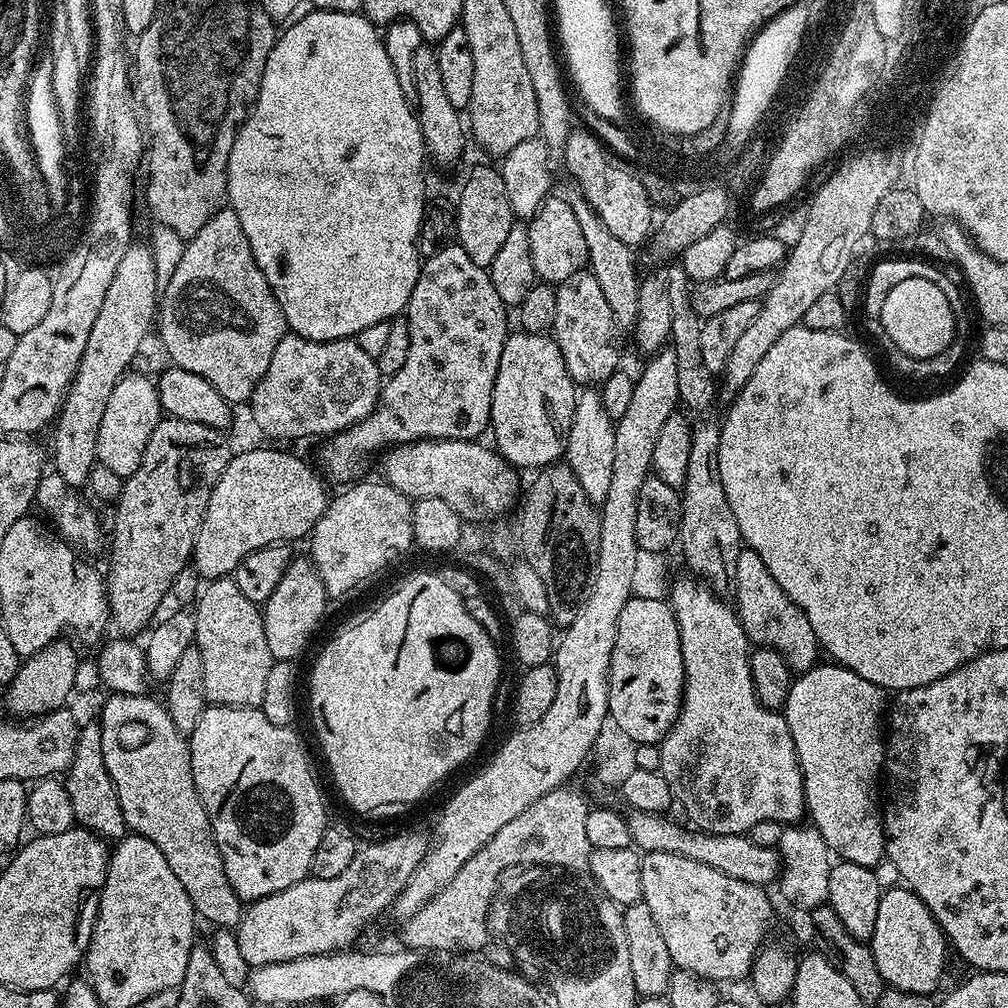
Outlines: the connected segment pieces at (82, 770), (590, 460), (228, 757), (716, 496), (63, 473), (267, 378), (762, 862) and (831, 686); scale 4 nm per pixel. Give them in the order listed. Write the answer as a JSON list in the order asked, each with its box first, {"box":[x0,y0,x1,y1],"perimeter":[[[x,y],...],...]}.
[{"box":[66,723,126,842],"perimeter":[[[99,723],[83,725],[80,736],[76,739],[76,750],[72,765],[66,773],[68,793],[74,806],[76,824],[95,832],[97,836],[108,842],[116,842],[125,835],[126,825],[122,806],[118,802],[118,794],[114,790],[114,782],[106,770],[106,762],[102,752],[102,730]]]},{"box":[566,386,614,505],"perimeter":[[[588,386],[577,395],[572,425],[568,435],[566,463],[578,478],[586,498],[594,505],[603,505],[606,490],[610,490],[610,470],[614,468],[614,427],[613,417],[606,414],[602,406],[602,398],[595,387]]]},{"box":[190,704,330,902],"perimeter":[[[214,704],[205,707],[202,718],[198,718],[198,726],[190,733],[190,747],[192,749],[192,773],[194,774],[194,786],[202,798],[202,806],[206,806],[206,814],[212,823],[212,833],[216,839],[218,850],[224,859],[226,876],[230,878],[230,886],[240,895],[241,901],[251,902],[261,900],[270,894],[278,894],[294,882],[305,879],[313,871],[312,863],[315,860],[315,852],[318,844],[322,842],[322,836],[330,827],[328,821],[328,804],[324,801],[324,792],[320,789],[320,780],[316,777],[316,768],[308,757],[308,748],[300,741],[300,736],[295,732],[295,727],[274,726],[270,718],[261,712],[259,707],[235,708],[229,704]]]},{"box":[678,420,742,590],"perimeter":[[[700,420],[692,424],[690,462],[686,462],[686,478],[680,498],[678,541],[685,562],[693,568],[691,571],[716,590],[727,584],[729,587],[730,570],[735,569],[736,554],[742,544],[738,522],[734,522],[734,510],[730,510],[730,502],[726,502],[726,490],[722,490],[722,478],[718,474],[719,441],[720,424],[717,421]]]},{"box":[54,242,158,490],"perimeter":[[[136,242],[125,250],[114,274],[114,282],[110,282],[110,290],[106,290],[102,310],[98,310],[98,318],[94,318],[86,350],[54,420],[54,472],[72,488],[80,490],[88,483],[90,470],[98,462],[98,426],[102,426],[102,413],[106,410],[106,401],[110,399],[110,393],[117,382],[133,367],[136,357],[141,355],[143,348],[140,347],[148,336],[148,327],[151,324],[153,327],[157,312],[158,289],[152,251],[147,243]]]},{"box":[250,334,382,440],"perimeter":[[[286,334],[278,346],[274,346],[274,358],[263,378],[252,391],[250,407],[252,420],[268,436],[276,440],[304,440],[307,436],[327,438],[366,418],[376,409],[380,400],[382,377],[376,365],[375,355],[367,352],[355,339],[311,340],[295,334]]]},{"box":[625,809,780,885],"perimeter":[[[631,809],[625,820],[630,830],[632,844],[644,852],[678,853],[680,856],[692,858],[704,865],[712,865],[716,870],[740,881],[768,885],[777,879],[780,872],[779,853],[768,847],[758,846],[747,835],[714,835],[703,833],[691,827],[684,827],[676,822],[664,821],[657,813]]]},{"box":[782,662,886,869],"perimeter":[[[835,662],[817,663],[815,668],[809,668],[806,672],[801,672],[793,679],[792,687],[788,689],[788,697],[782,709],[782,715],[788,724],[790,734],[794,738],[794,746],[796,747],[796,756],[800,759],[800,772],[804,776],[804,802],[806,805],[807,815],[812,815],[811,823],[820,831],[822,838],[828,844],[829,849],[833,853],[837,852],[840,860],[849,860],[858,866],[866,866],[875,869],[876,863],[881,859],[885,859],[886,851],[884,849],[884,821],[882,819],[881,805],[876,805],[876,779],[881,779],[882,769],[885,767],[885,749],[886,736],[880,733],[880,719],[885,719],[886,708],[884,712],[884,696],[885,689],[879,688],[874,682],[866,682],[866,678],[862,678],[858,674],[854,674],[852,669],[845,668]]]}]

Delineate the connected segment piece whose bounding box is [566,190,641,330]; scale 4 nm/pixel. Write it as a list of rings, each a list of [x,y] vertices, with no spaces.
[[[579,190],[567,193],[566,199],[570,210],[574,210],[574,218],[578,218],[578,227],[582,229],[582,235],[586,237],[587,267],[592,276],[598,278],[598,286],[602,286],[602,294],[614,314],[617,329],[632,330],[638,314],[638,294],[641,282],[641,277],[636,276],[636,262],[632,258],[633,249],[623,244],[618,238],[614,238],[610,230],[606,230],[606,222],[598,218],[596,211],[586,202],[586,198]]]

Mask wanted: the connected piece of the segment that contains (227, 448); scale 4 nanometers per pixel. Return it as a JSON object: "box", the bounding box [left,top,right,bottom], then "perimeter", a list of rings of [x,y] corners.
{"box":[106,418,234,633],"perimeter":[[[161,418],[158,426],[154,426],[154,434],[150,434],[150,442],[146,442],[138,470],[124,480],[120,499],[114,504],[116,525],[110,534],[112,561],[106,575],[106,607],[111,623],[120,631],[117,633],[143,633],[153,623],[152,615],[159,610],[164,595],[167,597],[171,593],[176,575],[189,567],[210,494],[234,455],[234,448],[224,436],[227,435],[221,429],[202,426],[202,422]]]}

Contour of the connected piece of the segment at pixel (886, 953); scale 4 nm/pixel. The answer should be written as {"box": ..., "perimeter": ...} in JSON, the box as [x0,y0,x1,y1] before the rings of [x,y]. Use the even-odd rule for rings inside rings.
{"box":[870,886,944,996],"perimeter":[[[907,886],[899,887],[889,892],[887,889],[881,895],[870,947],[874,962],[878,962],[878,977],[881,981],[885,980],[888,988],[927,996],[935,993],[944,976],[944,929],[932,917],[932,909],[924,905],[924,900],[917,892]]]}

